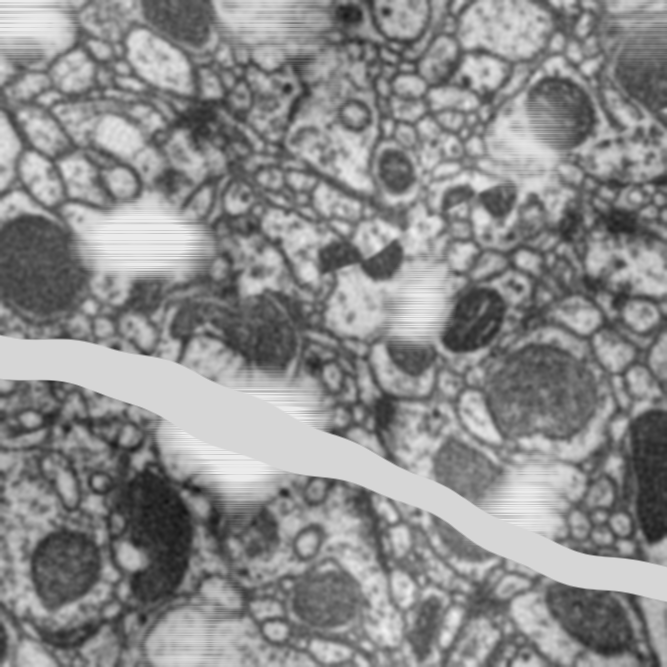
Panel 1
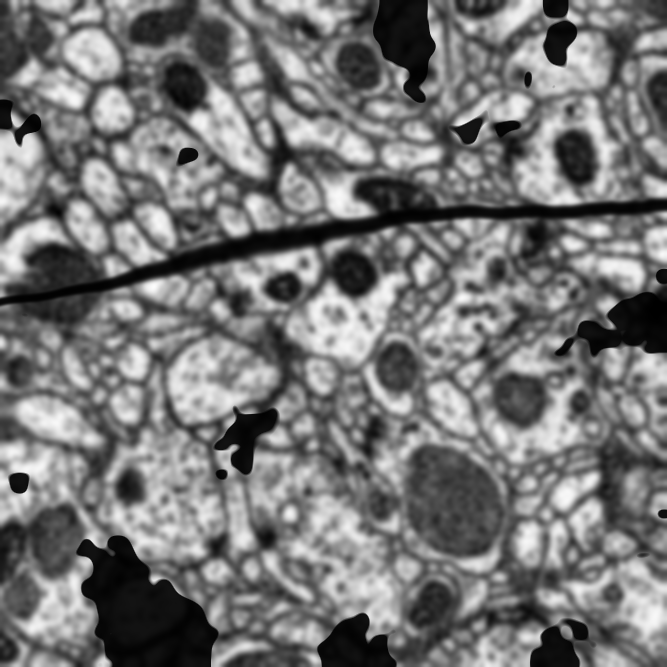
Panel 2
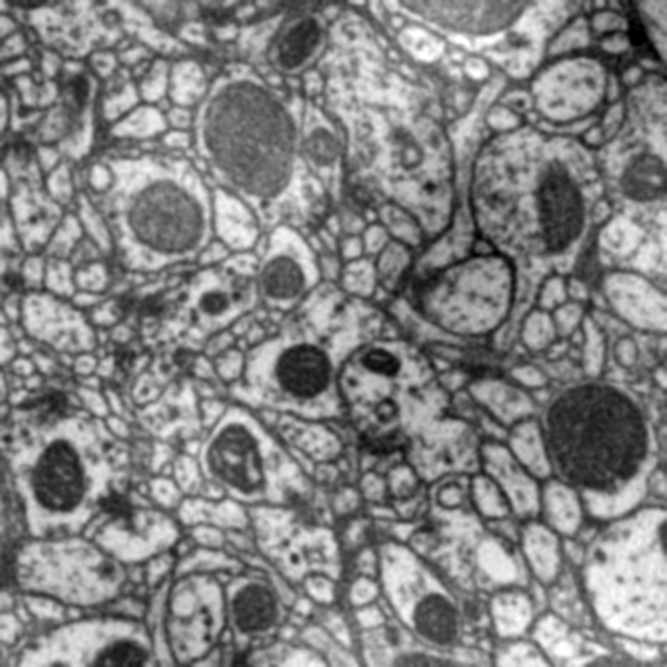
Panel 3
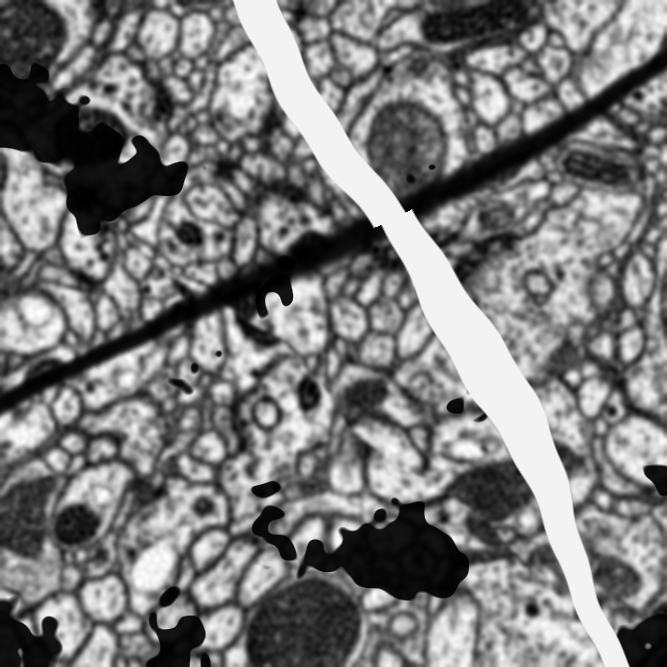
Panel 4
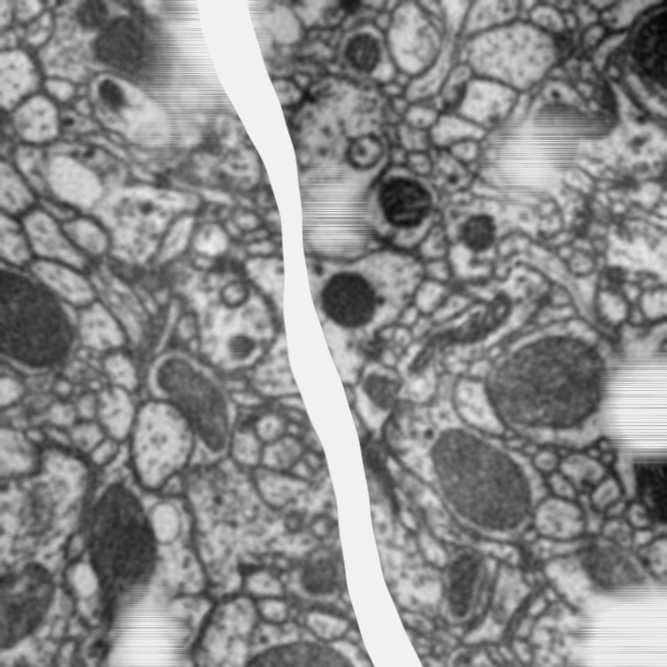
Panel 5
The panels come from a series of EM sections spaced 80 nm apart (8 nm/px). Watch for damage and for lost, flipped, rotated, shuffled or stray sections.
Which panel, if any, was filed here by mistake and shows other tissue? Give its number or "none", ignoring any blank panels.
none

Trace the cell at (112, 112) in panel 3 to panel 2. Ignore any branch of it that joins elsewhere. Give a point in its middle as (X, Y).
(589, 520)

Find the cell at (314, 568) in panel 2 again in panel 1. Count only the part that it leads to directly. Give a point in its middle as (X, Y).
(264, 507)

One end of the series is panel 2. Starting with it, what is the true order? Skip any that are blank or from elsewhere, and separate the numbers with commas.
2, 3, 4, 5, 1

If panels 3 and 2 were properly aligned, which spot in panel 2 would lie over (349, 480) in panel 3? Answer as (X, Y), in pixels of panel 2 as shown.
(294, 220)

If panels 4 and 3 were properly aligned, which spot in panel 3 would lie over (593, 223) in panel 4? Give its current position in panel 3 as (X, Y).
(355, 67)

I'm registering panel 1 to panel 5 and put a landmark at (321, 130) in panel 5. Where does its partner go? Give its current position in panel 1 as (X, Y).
(313, 95)

